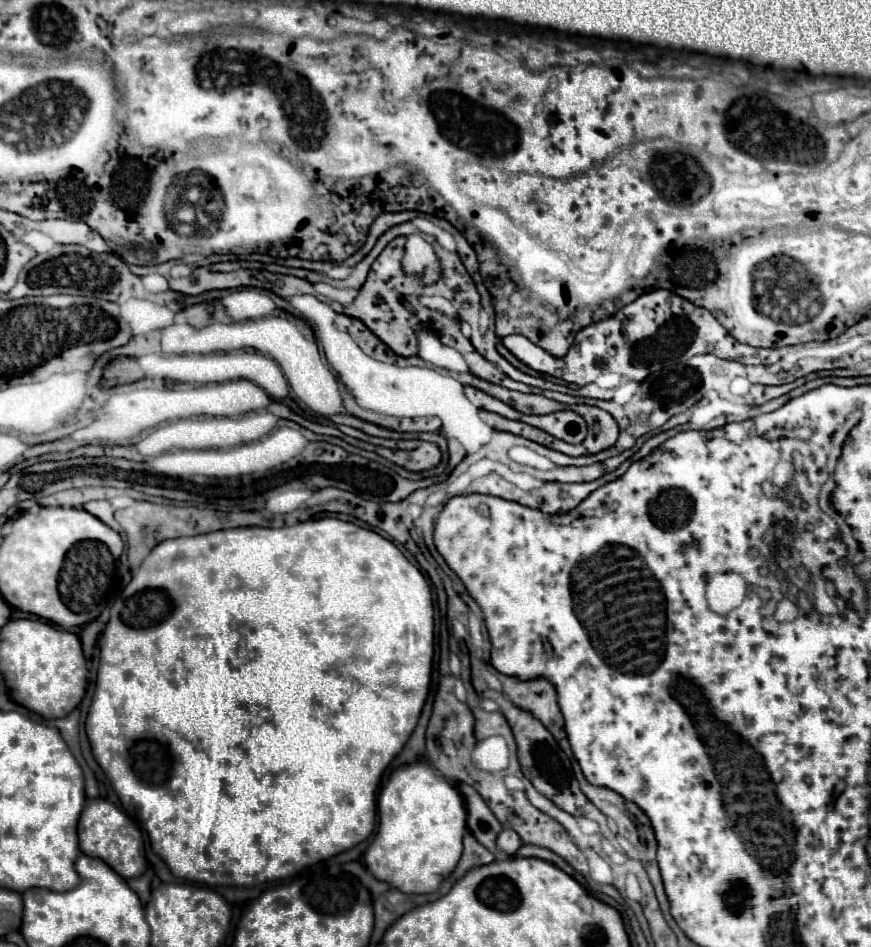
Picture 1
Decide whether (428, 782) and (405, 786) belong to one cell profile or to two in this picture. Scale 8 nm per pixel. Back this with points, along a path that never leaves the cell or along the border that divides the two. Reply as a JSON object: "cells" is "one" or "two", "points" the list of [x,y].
{"cells":"one","points":[[418,781]]}

